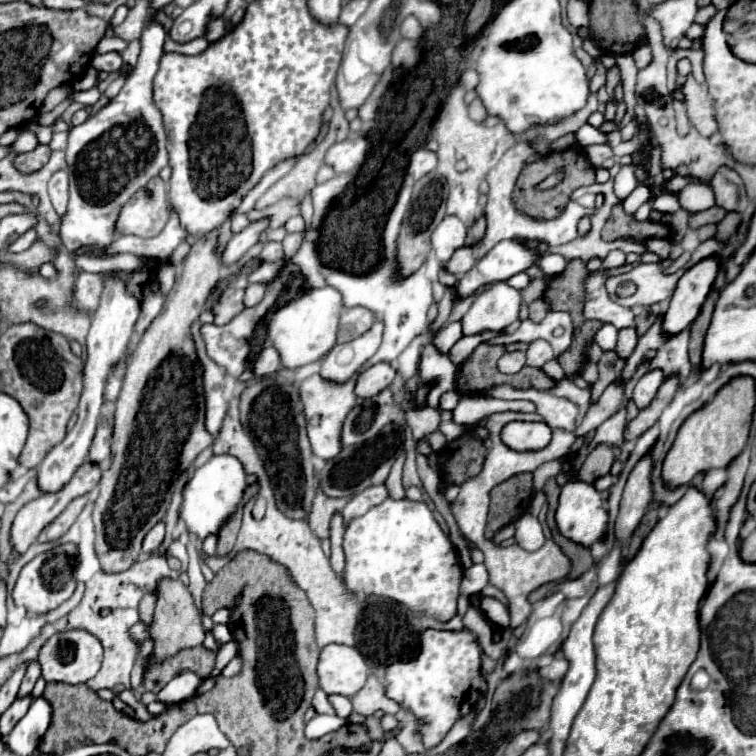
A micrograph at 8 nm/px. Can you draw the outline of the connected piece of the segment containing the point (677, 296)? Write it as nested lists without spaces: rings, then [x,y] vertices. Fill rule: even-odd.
[[[711,255],[709,259],[701,259],[701,263],[683,273],[663,317],[663,331],[667,335],[687,329],[701,313],[701,307],[717,279],[719,263],[721,259],[717,255]]]

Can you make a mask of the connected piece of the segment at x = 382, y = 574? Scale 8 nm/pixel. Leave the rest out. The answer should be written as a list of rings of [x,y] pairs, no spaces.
[[[385,499],[381,505],[349,523],[343,537],[343,551],[343,581],[351,591],[389,597],[415,613],[423,611],[439,621],[447,621],[455,615],[463,569],[455,547],[439,529],[427,503]]]

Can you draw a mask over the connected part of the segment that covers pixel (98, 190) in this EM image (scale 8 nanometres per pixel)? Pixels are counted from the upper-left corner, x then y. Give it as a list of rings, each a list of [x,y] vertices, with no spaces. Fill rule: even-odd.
[[[149,9],[145,19],[145,29],[141,33],[141,55],[127,77],[123,89],[115,99],[111,99],[103,109],[99,109],[95,115],[91,115],[85,123],[77,127],[65,127],[69,133],[67,141],[67,171],[69,171],[69,205],[67,213],[61,217],[61,241],[69,251],[75,251],[81,245],[97,245],[105,247],[115,237],[113,225],[121,211],[121,207],[131,199],[131,195],[145,187],[149,179],[157,177],[159,171],[167,165],[167,147],[165,147],[165,129],[159,109],[153,105],[153,77],[159,69],[159,59],[163,55],[163,45],[167,39],[165,29],[159,23],[151,21],[155,9]]]

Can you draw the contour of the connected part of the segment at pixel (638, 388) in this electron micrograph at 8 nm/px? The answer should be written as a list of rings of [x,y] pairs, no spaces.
[[[645,373],[645,375],[639,379],[639,383],[635,385],[633,403],[635,403],[639,409],[645,409],[645,407],[653,401],[653,397],[655,397],[655,393],[657,393],[657,389],[659,389],[661,383],[663,383],[663,377],[649,377],[649,373]]]

